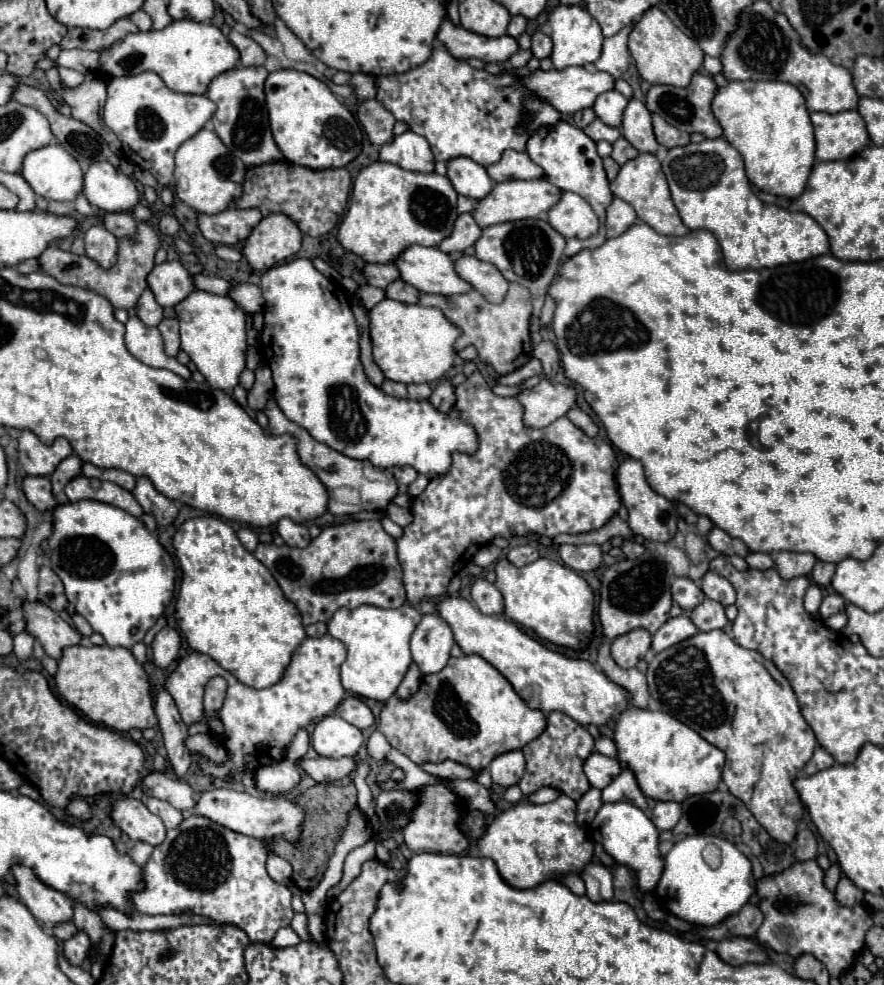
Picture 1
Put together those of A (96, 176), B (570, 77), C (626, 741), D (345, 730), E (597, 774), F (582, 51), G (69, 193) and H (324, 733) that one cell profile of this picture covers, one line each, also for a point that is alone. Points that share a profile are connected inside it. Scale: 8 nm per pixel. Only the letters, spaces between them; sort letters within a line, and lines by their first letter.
A
B
C
D H
E
F
G

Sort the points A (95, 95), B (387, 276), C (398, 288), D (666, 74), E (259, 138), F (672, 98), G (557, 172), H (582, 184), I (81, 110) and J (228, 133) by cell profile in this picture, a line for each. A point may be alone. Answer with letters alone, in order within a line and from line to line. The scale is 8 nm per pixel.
A I
B
C
D
E J
F
G H

